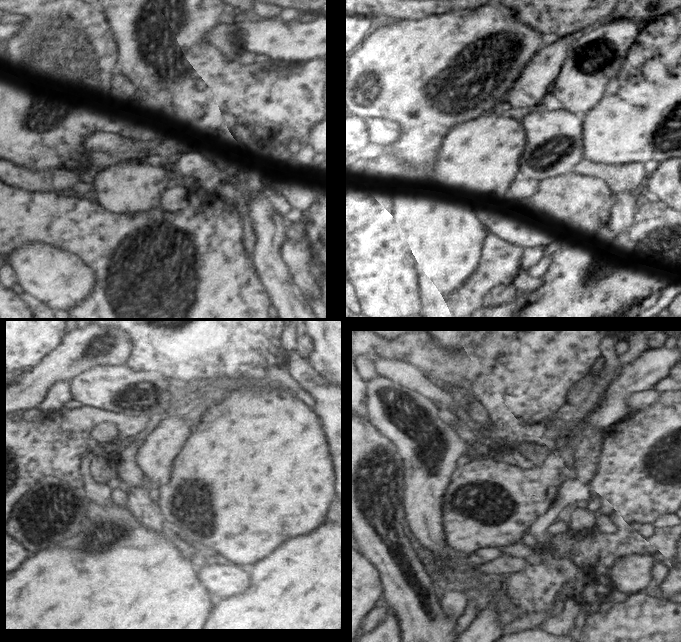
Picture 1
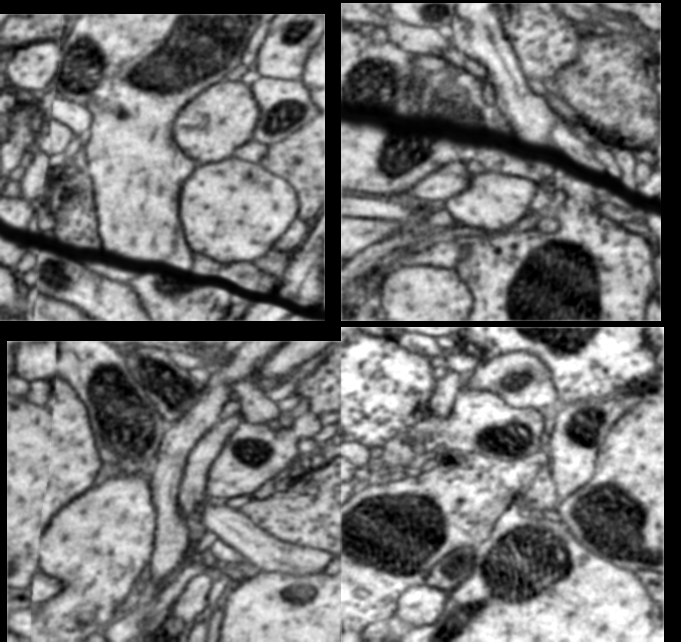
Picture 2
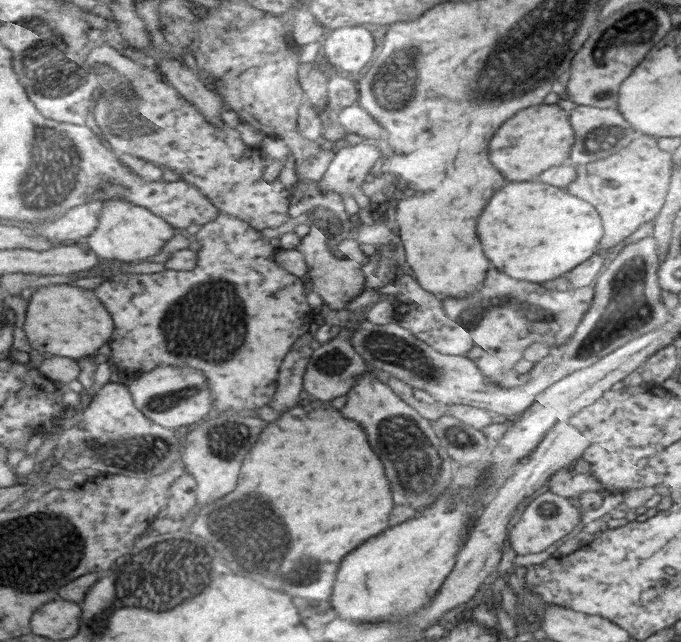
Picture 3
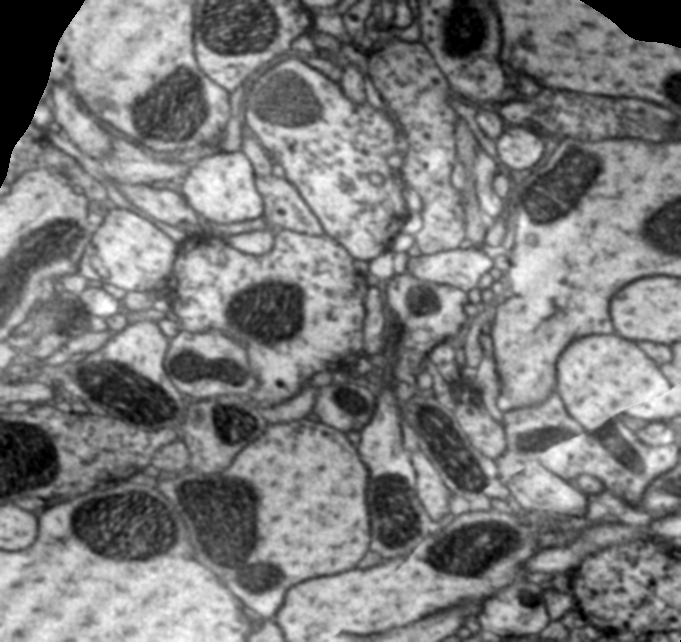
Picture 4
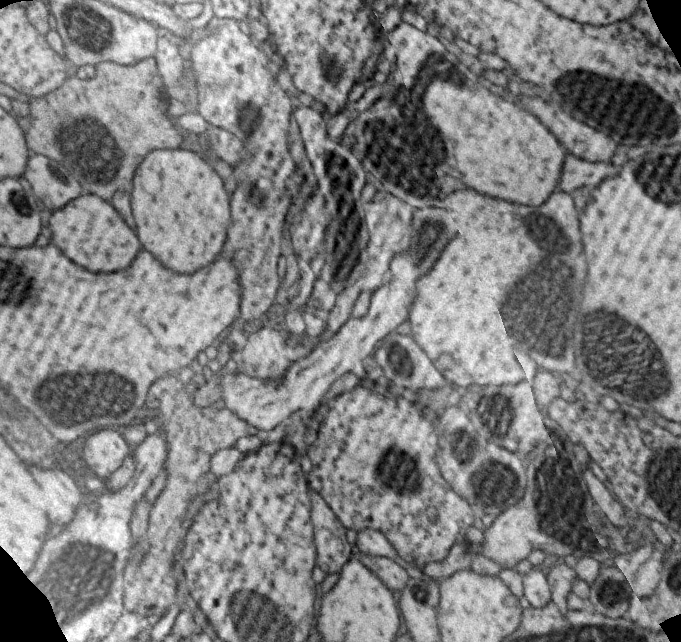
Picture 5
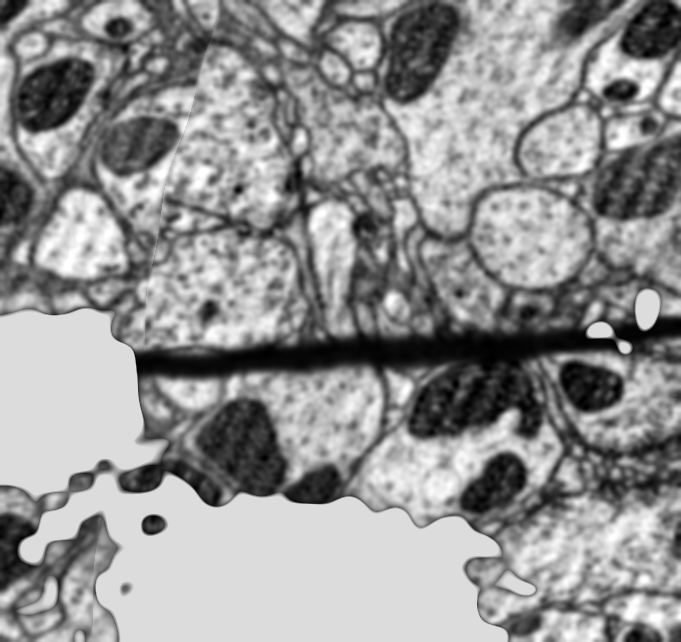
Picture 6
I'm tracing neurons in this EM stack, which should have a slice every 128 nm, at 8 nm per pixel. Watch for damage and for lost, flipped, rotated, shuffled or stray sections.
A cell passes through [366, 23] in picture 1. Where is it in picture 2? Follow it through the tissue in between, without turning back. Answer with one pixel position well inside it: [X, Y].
[36, 66]

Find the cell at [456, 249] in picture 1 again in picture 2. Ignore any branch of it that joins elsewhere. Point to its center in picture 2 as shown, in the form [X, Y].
[137, 62]

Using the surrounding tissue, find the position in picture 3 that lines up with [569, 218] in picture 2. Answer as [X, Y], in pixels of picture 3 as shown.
[220, 259]

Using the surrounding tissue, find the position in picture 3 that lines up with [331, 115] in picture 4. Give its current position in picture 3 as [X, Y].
[161, 92]

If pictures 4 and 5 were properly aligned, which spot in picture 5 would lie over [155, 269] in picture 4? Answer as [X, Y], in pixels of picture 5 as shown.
[469, 574]

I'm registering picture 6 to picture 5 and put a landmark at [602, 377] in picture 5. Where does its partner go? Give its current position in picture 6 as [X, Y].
[151, 481]

